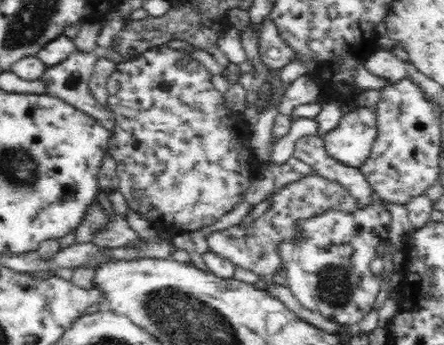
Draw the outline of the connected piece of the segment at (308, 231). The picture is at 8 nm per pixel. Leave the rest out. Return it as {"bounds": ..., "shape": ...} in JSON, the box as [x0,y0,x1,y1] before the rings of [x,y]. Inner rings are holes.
{"bounds":[276,203,390,326],"shape":[[[368,203],[356,211],[328,207],[310,217],[294,219],[292,238],[276,246],[281,274],[296,299],[336,323],[355,326],[370,310],[376,296],[383,294],[379,279],[370,270],[375,248],[389,235],[390,214],[380,203]]]}

